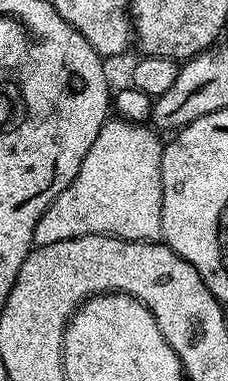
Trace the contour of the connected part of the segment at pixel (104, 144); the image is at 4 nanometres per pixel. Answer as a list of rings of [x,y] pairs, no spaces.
[[[120,118],[106,119],[91,150],[79,166],[79,174],[53,199],[51,206],[39,218],[33,235],[34,245],[63,242],[80,236],[117,236],[120,240],[162,239],[161,234],[161,150],[158,133],[145,124],[132,124]]]

